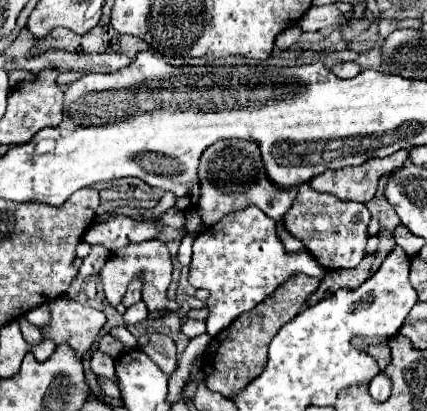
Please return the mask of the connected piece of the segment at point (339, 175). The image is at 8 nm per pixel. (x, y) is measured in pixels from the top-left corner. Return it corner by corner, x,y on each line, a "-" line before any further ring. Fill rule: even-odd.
398,150
392,156
386,158
374,158
366,164
360,164
358,168
340,168
340,170
326,170
318,176
314,176
308,184
316,192
334,194
342,200
352,202
370,202
376,194
378,180
386,174
390,174
396,168
402,168
410,150

